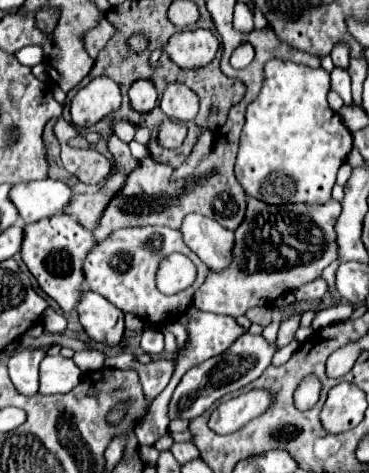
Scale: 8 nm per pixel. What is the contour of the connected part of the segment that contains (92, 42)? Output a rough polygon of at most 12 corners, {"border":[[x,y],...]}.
{"border":[[105,16],[83,34],[83,44],[95,60],[115,26]]}

